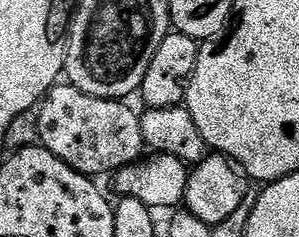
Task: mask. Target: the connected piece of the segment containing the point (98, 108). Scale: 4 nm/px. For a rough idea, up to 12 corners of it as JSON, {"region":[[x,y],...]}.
{"region":[[56,83],[39,144],[83,176],[144,155],[140,113]]}

